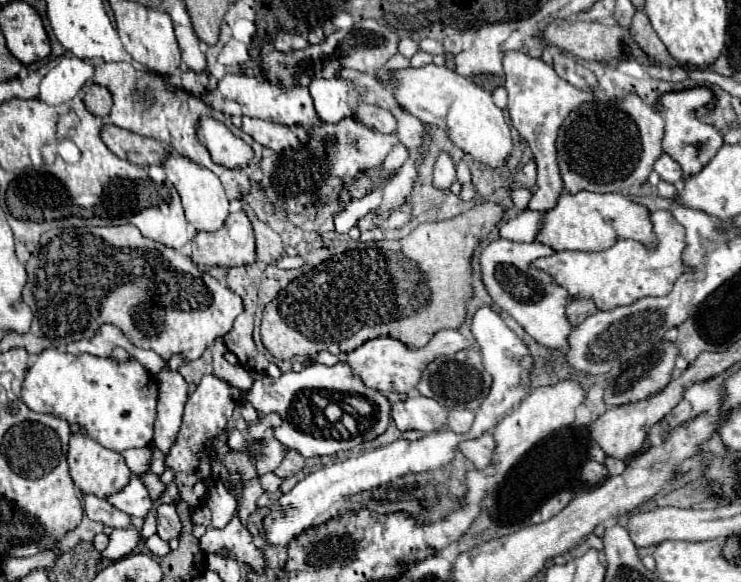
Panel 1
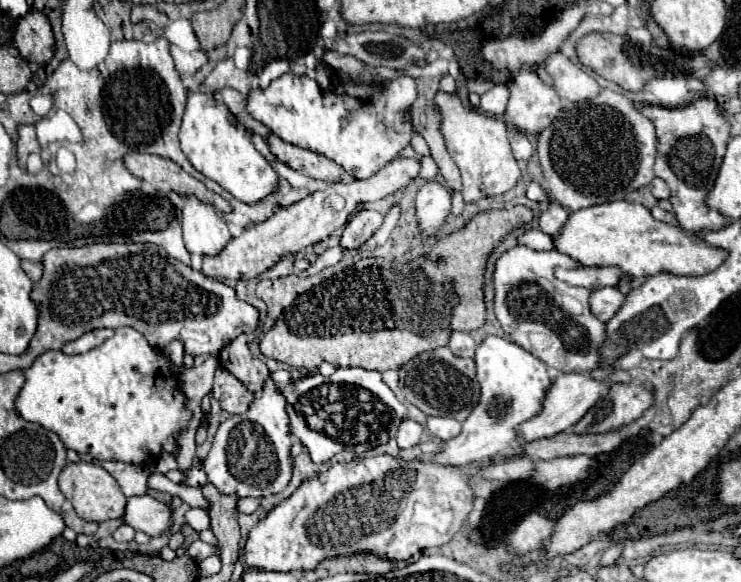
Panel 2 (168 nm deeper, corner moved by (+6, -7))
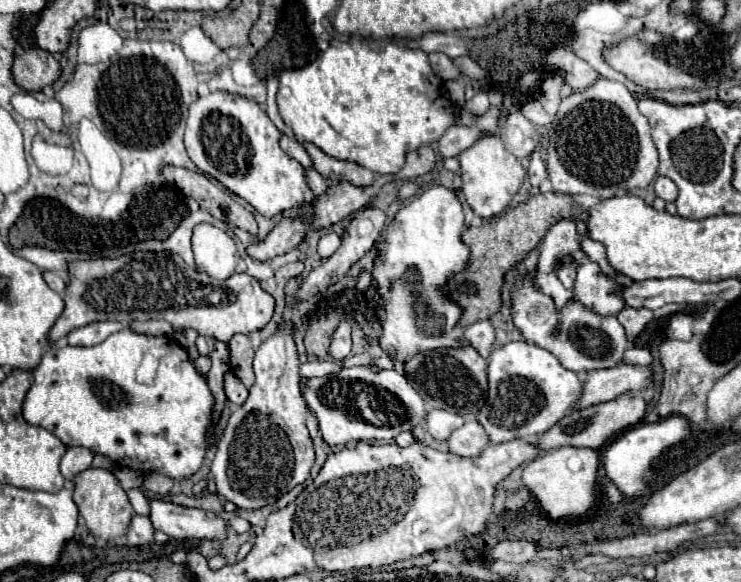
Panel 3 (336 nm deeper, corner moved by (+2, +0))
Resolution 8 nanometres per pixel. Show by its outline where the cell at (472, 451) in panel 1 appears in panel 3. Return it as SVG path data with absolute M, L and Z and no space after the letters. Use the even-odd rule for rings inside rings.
M562 446L542 454L538 460L532 460L522 470L524 486L536 496L542 510L552 518L580 518L590 512L596 502L596 474L598 474L598 452L592 448L574 448Z

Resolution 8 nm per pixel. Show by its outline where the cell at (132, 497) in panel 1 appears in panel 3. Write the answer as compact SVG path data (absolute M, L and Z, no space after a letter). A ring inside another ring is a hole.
M162 498L150 500L150 520L154 530L162 530L174 540L192 540L192 538L218 540L224 536L226 530L226 520L218 516L208 518L204 510L178 506Z

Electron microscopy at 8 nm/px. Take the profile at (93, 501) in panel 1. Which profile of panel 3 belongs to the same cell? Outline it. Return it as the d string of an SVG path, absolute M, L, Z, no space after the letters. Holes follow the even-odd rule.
M134 514L132 522L128 524L128 534L126 534L128 544L130 546L144 546L144 544L152 542L152 534L154 534L154 528L152 528L150 518Z

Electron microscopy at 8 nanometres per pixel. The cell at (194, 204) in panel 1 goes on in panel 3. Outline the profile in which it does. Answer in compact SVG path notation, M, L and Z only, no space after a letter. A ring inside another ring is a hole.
M208 222L196 226L192 234L192 250L196 268L206 270L212 278L226 280L236 268L236 244L226 230Z

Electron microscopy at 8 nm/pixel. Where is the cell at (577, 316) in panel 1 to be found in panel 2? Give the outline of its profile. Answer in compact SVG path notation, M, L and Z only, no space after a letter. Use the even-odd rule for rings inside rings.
M600 287L590 297L590 309L596 317L600 317L600 321L610 321L624 305L624 299L626 295L616 287Z

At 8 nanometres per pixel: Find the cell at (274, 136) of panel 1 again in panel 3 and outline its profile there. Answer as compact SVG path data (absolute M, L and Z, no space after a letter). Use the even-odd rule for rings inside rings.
M302 142L304 150L308 152L308 156L312 158L312 166L318 174L322 174L324 178L336 182L350 182L354 186L370 186L374 182L374 174L354 162L344 162L344 160L336 160L328 154L324 154L318 146Z

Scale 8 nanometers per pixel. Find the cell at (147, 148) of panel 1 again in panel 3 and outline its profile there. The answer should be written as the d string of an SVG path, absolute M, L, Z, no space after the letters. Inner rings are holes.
M168 164L162 168L162 176L166 182L178 186L186 196L192 196L216 220L256 234L254 216L244 206L240 206L224 188L216 186L206 174Z

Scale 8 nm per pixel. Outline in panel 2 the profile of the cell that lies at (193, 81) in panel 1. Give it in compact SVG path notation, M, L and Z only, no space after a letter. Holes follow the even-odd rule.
M188 93L188 105L180 127L180 147L196 171L216 181L236 199L256 205L278 191L278 175L252 143L252 133L232 119L230 109L212 93Z

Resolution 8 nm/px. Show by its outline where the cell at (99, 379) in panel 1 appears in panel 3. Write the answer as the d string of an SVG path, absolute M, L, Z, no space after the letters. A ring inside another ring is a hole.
M126 326L124 330L90 348L50 348L32 374L34 384L26 394L22 414L26 422L46 428L66 446L88 448L96 454L108 456L112 462L116 462L116 456L120 456L122 466L134 470L156 470L172 478L190 476L200 468L204 450L208 446L206 428L210 424L214 398L208 390L206 378L196 372L186 350L174 338L146 336Z

